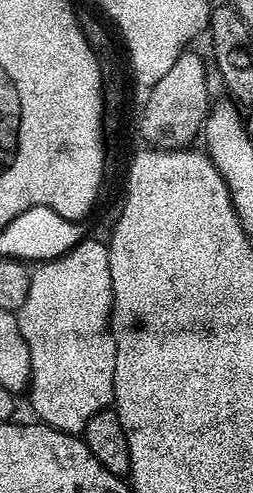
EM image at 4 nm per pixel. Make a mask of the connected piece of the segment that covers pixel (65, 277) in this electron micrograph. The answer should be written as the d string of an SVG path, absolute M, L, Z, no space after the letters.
M85 238L70 252L39 263L33 269L28 298L16 315L20 334L30 355L30 408L41 423L61 432L85 433L88 418L107 411L114 402L116 342L110 330L110 310L114 307L110 249L105 243Z

